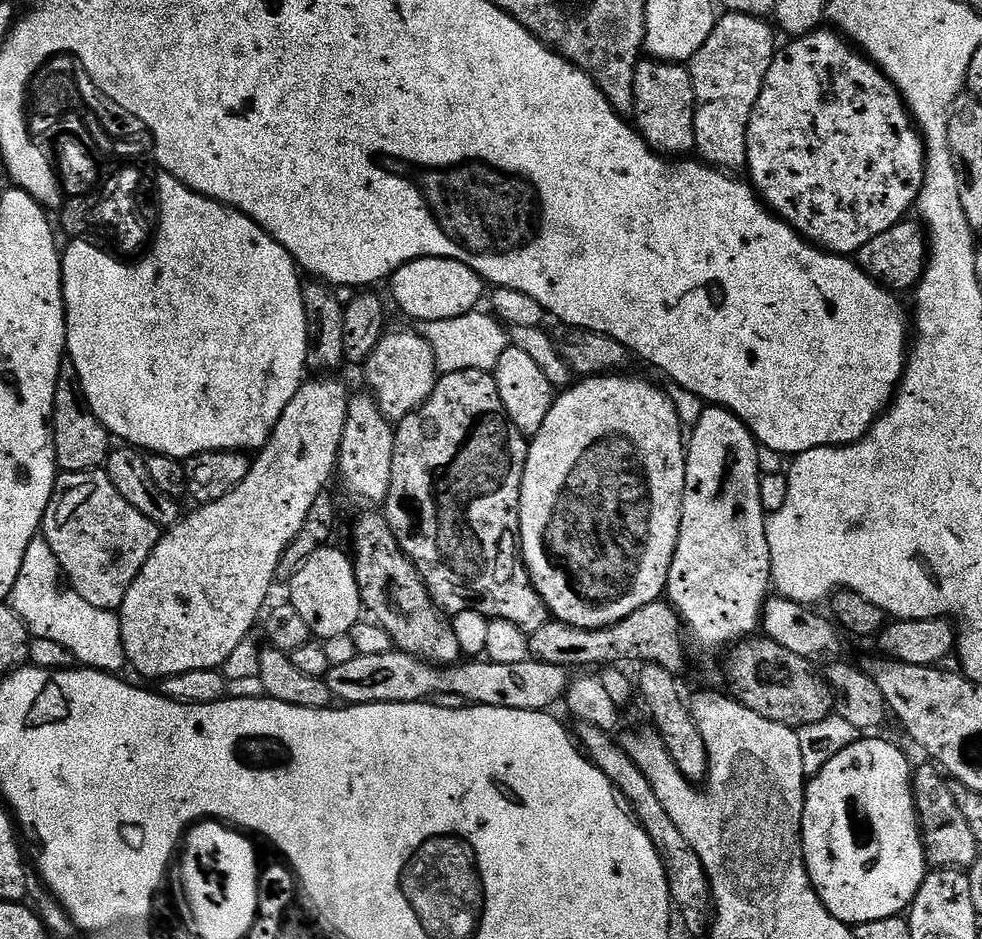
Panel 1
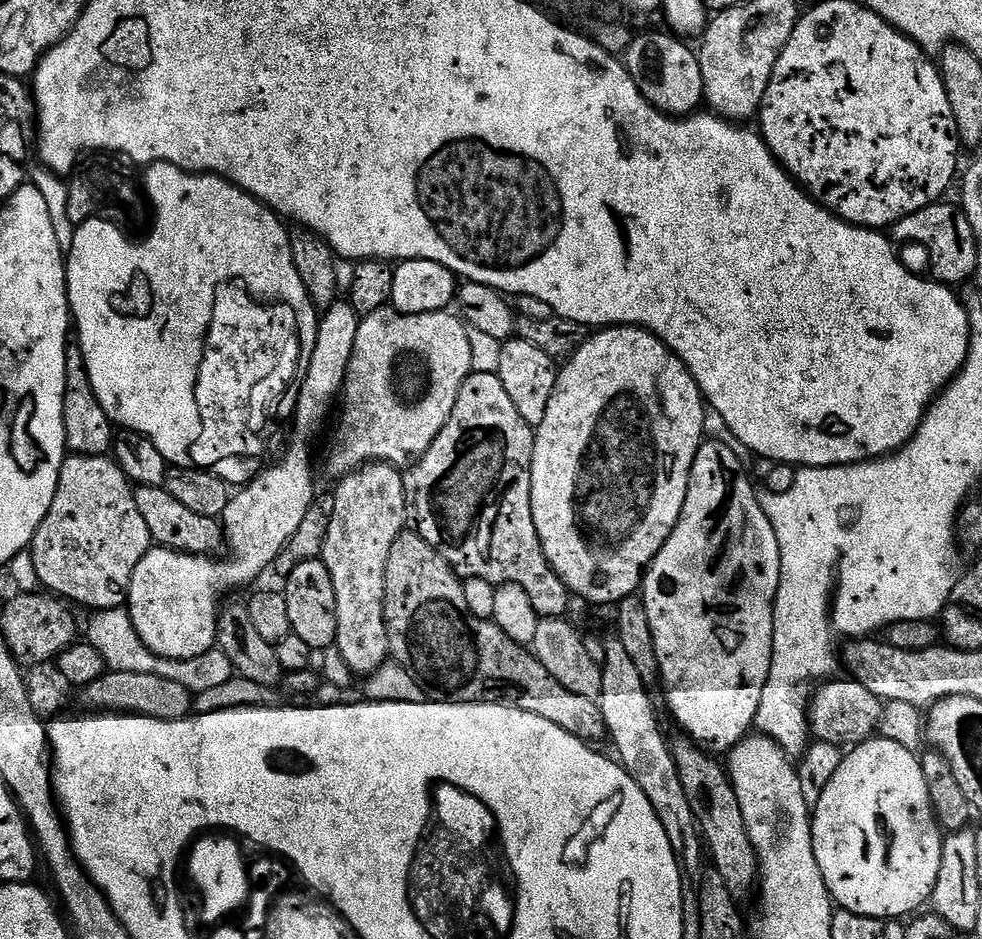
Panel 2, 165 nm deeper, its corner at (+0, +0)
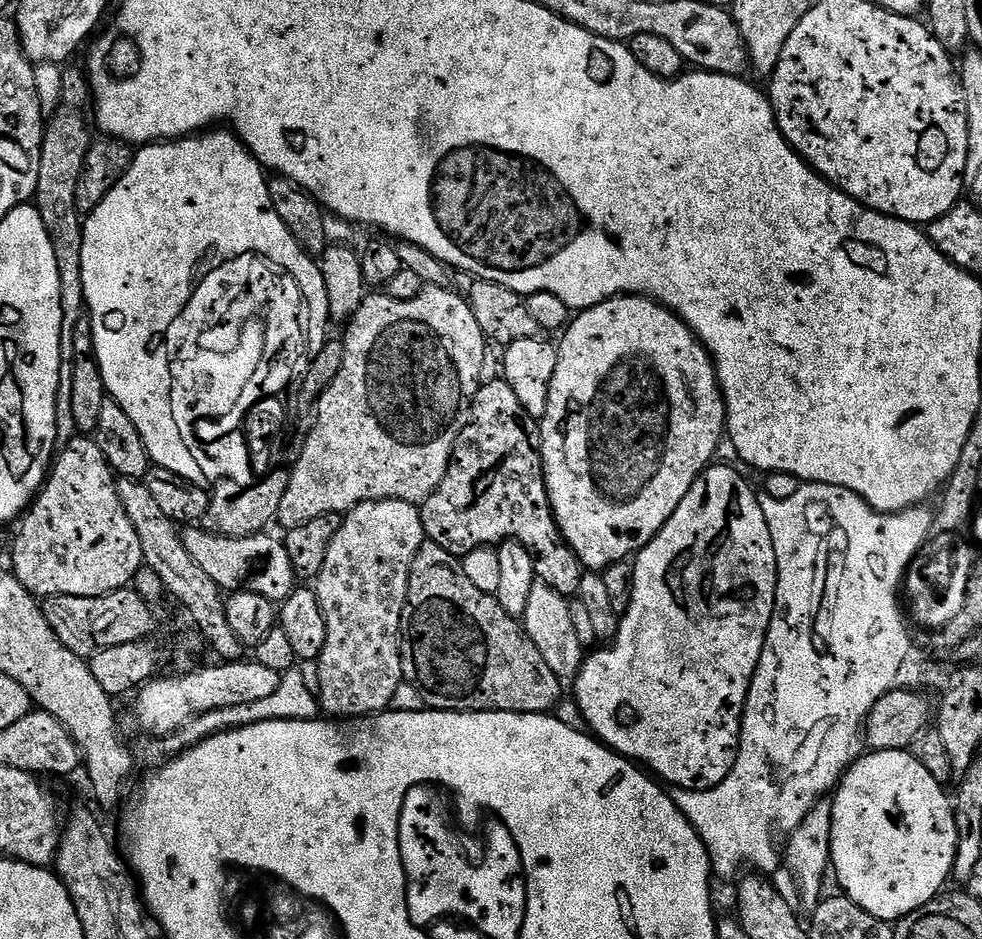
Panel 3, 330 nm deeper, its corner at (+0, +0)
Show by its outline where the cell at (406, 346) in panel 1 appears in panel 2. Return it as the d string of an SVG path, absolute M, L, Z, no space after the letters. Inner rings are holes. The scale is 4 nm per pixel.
M389 306L361 319L354 338L354 354L344 379L336 445L328 456L330 475L343 478L369 462L411 465L424 456L434 438L442 434L442 426L446 426L454 402L458 402L462 382L473 373L468 328L459 315L451 316L450 313L445 310L430 314L402 314Z

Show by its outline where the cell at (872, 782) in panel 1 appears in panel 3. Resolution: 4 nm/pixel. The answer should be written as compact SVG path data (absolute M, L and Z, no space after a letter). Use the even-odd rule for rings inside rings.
M902 749L869 751L855 760L852 767L840 777L832 800L832 862L830 868L834 876L836 872L837 882L844 887L841 888L843 895L850 897L858 906L862 906L862 910L866 910L866 914L874 914L874 918L879 920L899 922L902 917L926 906L926 902L930 902L945 891L946 885L944 883L952 876L954 858L958 850L958 826L956 825L956 810L953 801L950 799L949 793L947 796L944 792L947 792L945 785L939 784L931 776L930 770L926 770L926 766L922 766L922 762L918 762L918 758L912 756L911 751Z

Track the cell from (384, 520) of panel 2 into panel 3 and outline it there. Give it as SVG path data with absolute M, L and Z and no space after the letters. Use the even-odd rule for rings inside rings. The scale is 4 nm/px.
M395 498L354 506L344 516L338 534L334 534L330 550L326 550L326 562L322 562L322 570L314 581L318 606L322 606L322 618L326 618L326 646L322 646L318 661L318 699L329 717L363 718L379 714L391 705L394 690L405 683L400 649L402 614L408 601L412 563L425 542L419 507Z

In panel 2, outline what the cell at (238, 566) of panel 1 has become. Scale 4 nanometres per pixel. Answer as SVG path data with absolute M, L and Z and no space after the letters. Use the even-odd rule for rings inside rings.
M347 302L332 304L319 317L314 350L307 353L307 368L298 384L296 441L289 446L280 464L265 467L237 491L240 492L237 496L235 493L229 499L222 517L226 548L232 551L228 560L188 556L185 552L153 546L142 562L138 562L130 582L126 611L134 622L134 630L138 630L138 638L142 638L154 654L185 660L198 658L198 654L217 647L220 599L235 588L254 583L264 568L271 569L280 551L294 538L294 530L298 530L302 518L306 518L306 510L318 495L312 481L312 456L308 453L307 440L314 439L323 430L332 407L334 412L341 399L361 319L354 306Z

